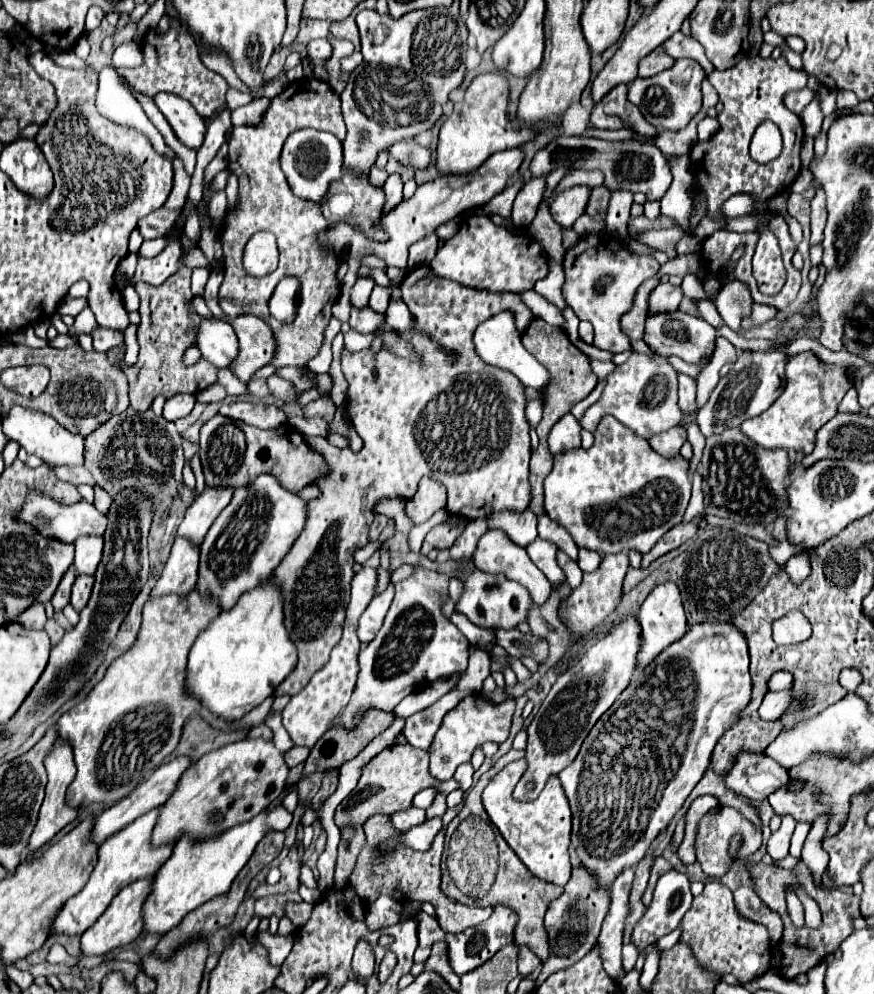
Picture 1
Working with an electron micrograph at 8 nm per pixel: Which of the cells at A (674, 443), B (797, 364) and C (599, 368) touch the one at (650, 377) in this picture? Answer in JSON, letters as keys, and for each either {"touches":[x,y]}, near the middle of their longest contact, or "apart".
{"A":{"touches":[664,431]},"B":"apart","C":{"touches":[611,372]}}

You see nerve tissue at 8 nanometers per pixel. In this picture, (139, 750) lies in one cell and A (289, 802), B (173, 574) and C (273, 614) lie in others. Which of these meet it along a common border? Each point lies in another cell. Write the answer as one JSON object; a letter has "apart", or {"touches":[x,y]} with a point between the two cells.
{"A":"apart","B":{"touches":[173,594]},"C":{"touches":[187,660]}}

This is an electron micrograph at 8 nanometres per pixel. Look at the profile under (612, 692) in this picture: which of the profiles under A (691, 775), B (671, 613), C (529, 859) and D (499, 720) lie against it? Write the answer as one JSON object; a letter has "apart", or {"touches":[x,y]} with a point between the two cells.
{"A":{"touches":[595,723]},"B":{"touches":[639,643]},"C":{"touches":[519,780]},"D":"apart"}

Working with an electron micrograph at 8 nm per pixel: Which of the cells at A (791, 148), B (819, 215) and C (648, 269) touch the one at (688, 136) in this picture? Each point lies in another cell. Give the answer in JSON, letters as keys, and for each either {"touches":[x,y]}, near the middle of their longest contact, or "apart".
{"A":{"touches":[692,147]},"B":"apart","C":"apart"}

